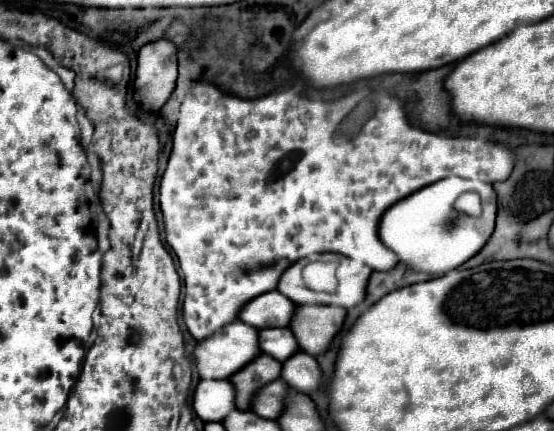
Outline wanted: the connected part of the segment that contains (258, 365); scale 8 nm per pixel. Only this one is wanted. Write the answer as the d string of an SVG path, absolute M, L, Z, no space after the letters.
M260 353L258 359L252 359L252 363L248 363L248 367L244 367L242 371L236 371L236 375L230 377L230 383L234 385L234 391L236 391L236 407L242 411L250 409L252 395L264 383L278 379L280 369L282 369L282 363L276 363L276 359L272 359L270 355Z

